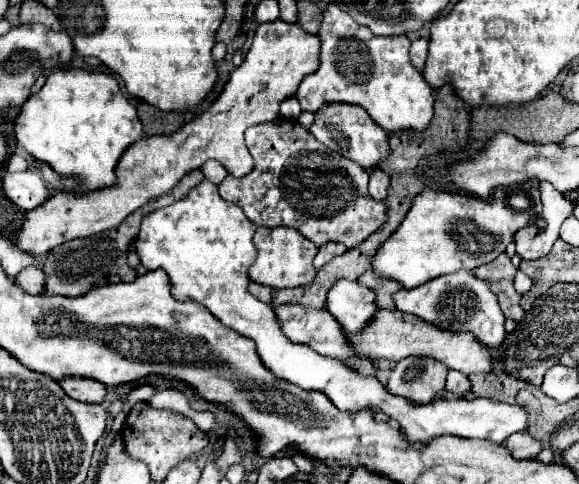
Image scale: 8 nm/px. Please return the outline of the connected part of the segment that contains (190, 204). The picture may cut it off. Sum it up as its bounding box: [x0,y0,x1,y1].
[136,181,528,443]

